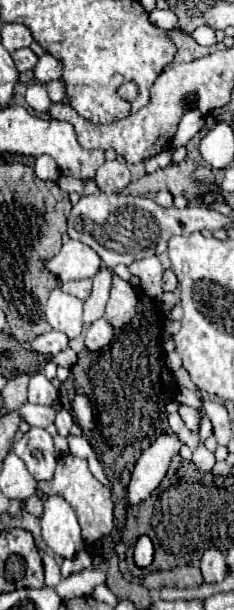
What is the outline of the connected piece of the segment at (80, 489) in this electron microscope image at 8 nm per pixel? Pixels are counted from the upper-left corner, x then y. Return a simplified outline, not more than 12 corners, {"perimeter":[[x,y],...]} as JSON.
{"perimeter":[[71,453],[57,461],[43,495],[63,495],[79,517],[83,539],[113,529],[111,491],[87,461]]}

